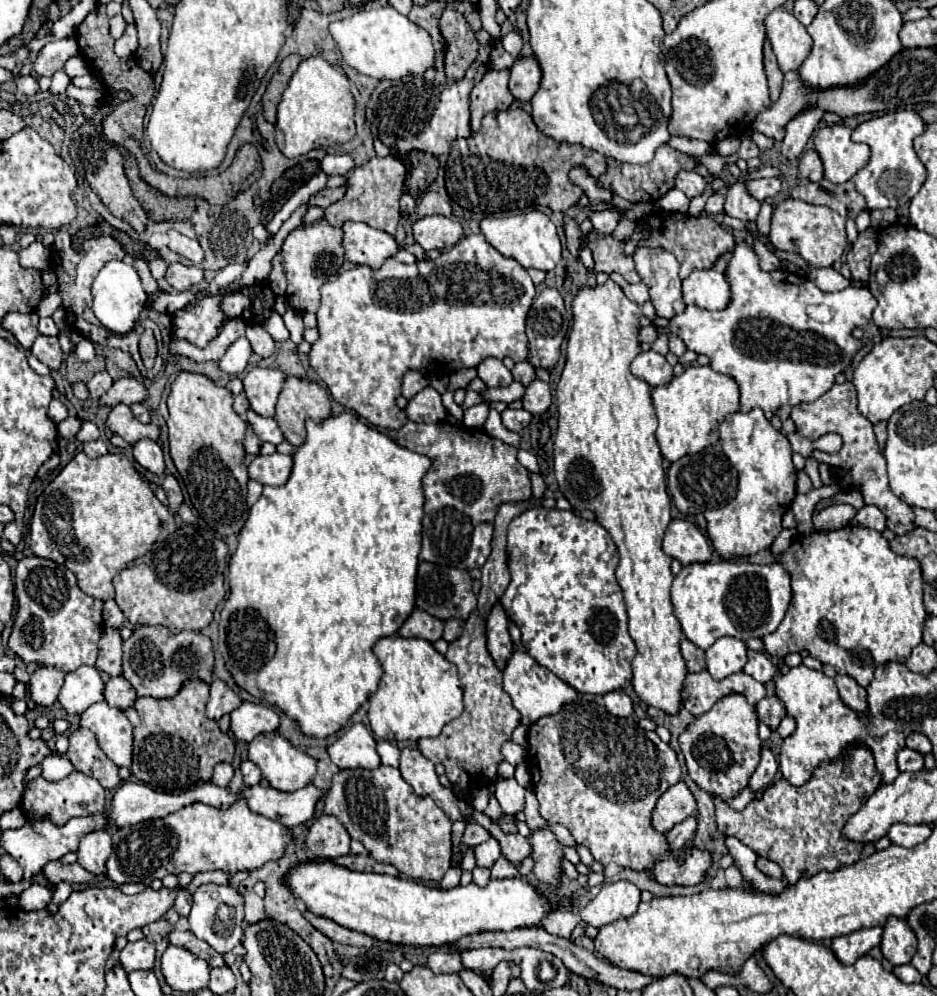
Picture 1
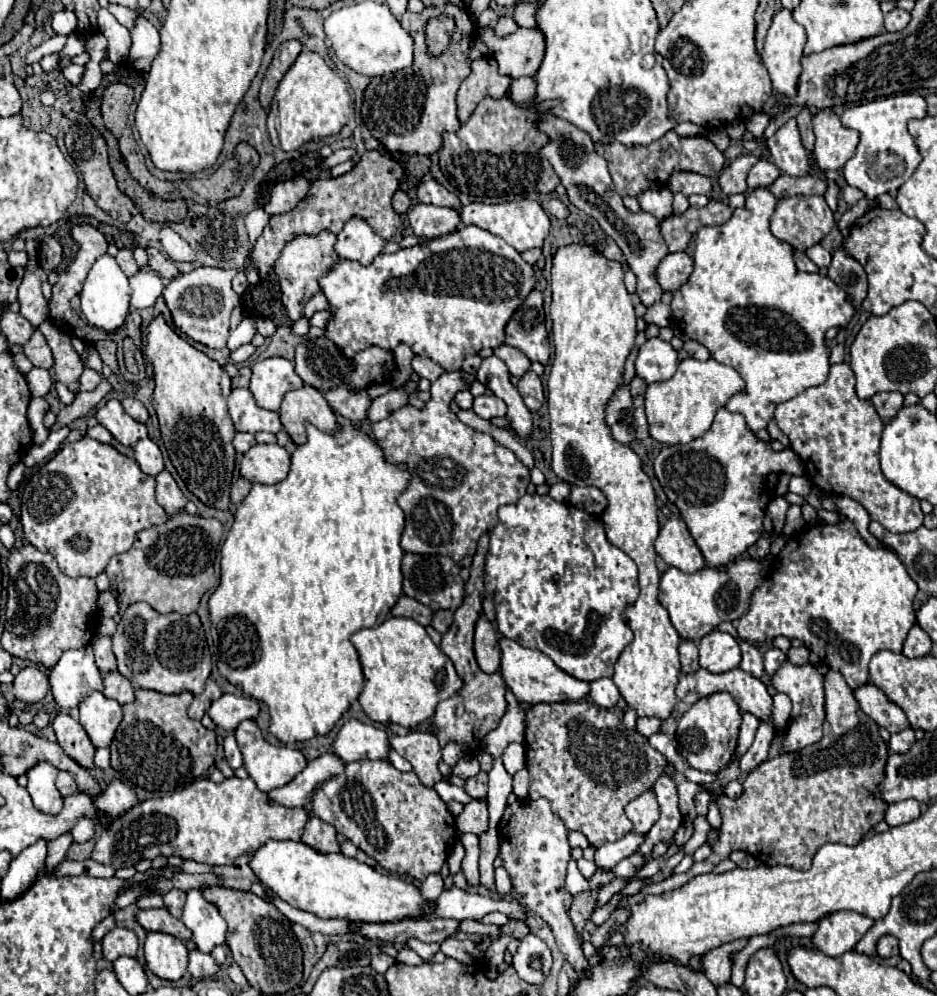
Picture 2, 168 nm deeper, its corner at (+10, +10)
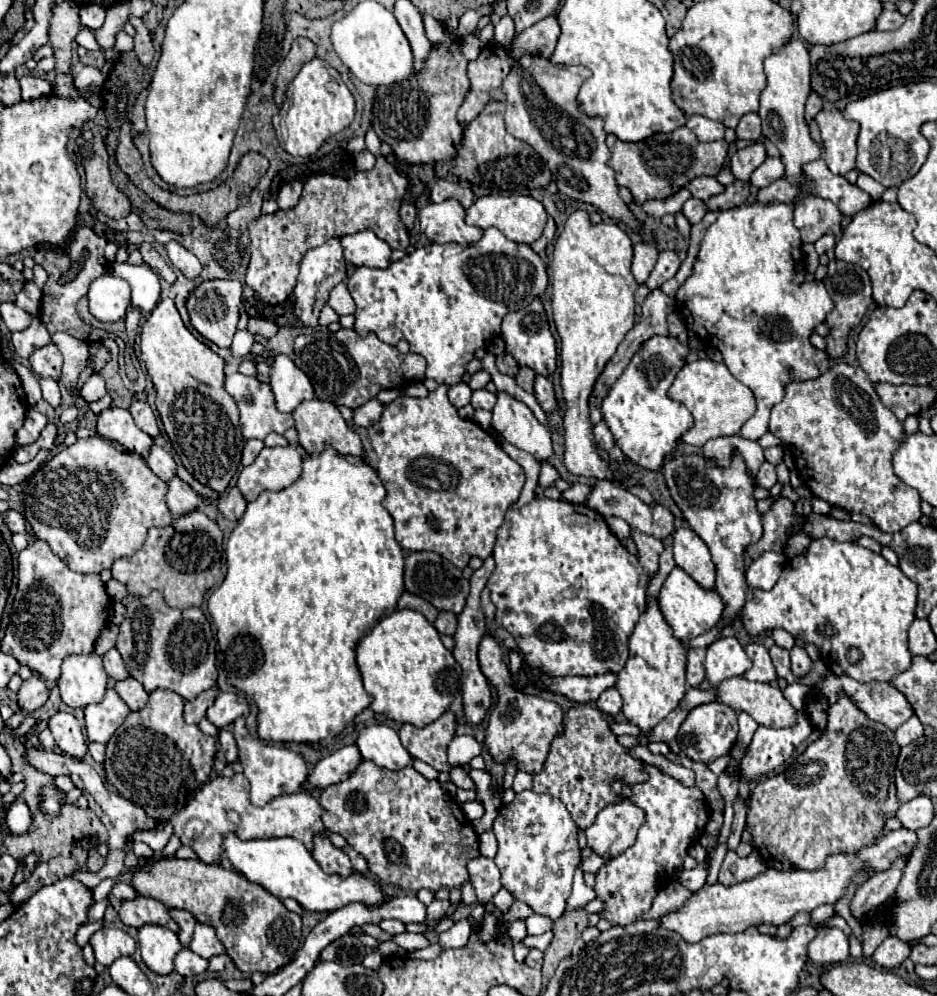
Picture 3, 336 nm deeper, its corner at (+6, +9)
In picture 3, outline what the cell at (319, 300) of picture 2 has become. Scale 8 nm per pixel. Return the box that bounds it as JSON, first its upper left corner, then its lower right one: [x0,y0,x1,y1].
[328,283,356,315]

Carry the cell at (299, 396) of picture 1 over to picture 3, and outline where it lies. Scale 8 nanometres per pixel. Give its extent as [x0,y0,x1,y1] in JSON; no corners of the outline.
[294,399,366,459]

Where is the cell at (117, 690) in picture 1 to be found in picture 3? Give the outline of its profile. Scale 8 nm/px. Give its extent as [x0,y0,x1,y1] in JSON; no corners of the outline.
[114,677,148,711]

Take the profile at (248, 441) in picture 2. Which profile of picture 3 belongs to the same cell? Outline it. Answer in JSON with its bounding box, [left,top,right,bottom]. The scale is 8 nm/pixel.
[242,439,264,465]

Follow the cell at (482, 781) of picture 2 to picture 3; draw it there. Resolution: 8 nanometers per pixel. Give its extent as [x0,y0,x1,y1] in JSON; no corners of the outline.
[448,767,476,789]

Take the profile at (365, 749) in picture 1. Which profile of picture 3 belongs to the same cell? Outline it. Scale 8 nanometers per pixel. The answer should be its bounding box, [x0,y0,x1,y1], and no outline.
[356,725,414,769]

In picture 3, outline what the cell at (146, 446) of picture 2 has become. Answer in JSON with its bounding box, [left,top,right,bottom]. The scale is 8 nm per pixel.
[146,445,176,481]

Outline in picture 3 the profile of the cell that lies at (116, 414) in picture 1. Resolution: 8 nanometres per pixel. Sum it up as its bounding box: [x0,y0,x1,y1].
[98,407,152,457]

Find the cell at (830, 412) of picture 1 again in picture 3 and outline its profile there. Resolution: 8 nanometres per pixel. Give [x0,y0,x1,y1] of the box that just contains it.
[770,361,920,533]

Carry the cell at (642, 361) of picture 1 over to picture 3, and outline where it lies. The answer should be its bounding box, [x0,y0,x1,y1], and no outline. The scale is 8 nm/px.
[600,335,698,471]

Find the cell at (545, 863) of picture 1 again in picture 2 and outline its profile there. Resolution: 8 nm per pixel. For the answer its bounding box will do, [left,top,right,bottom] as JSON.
[498,798,590,976]

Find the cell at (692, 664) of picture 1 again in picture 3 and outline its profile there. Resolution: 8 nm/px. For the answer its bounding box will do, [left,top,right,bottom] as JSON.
[686,649,706,687]

